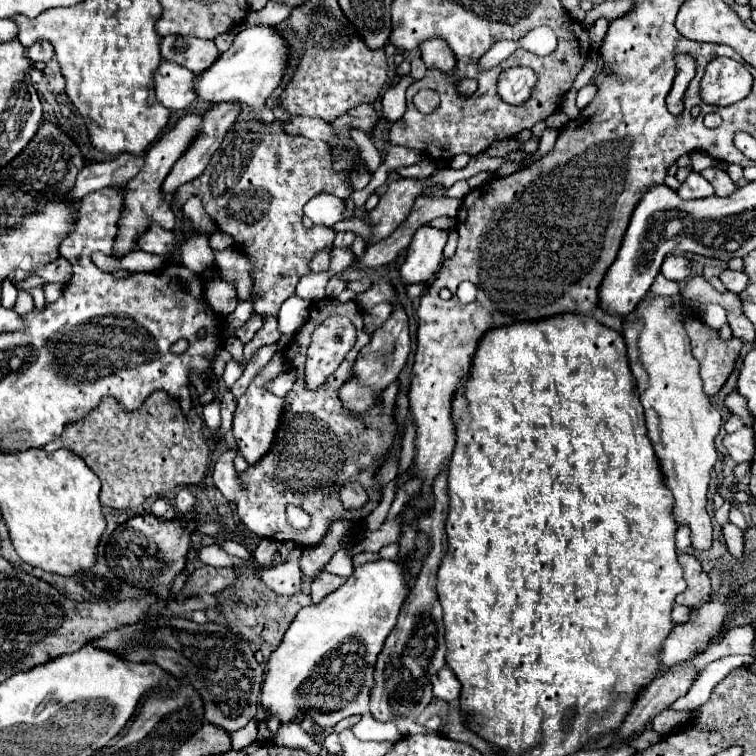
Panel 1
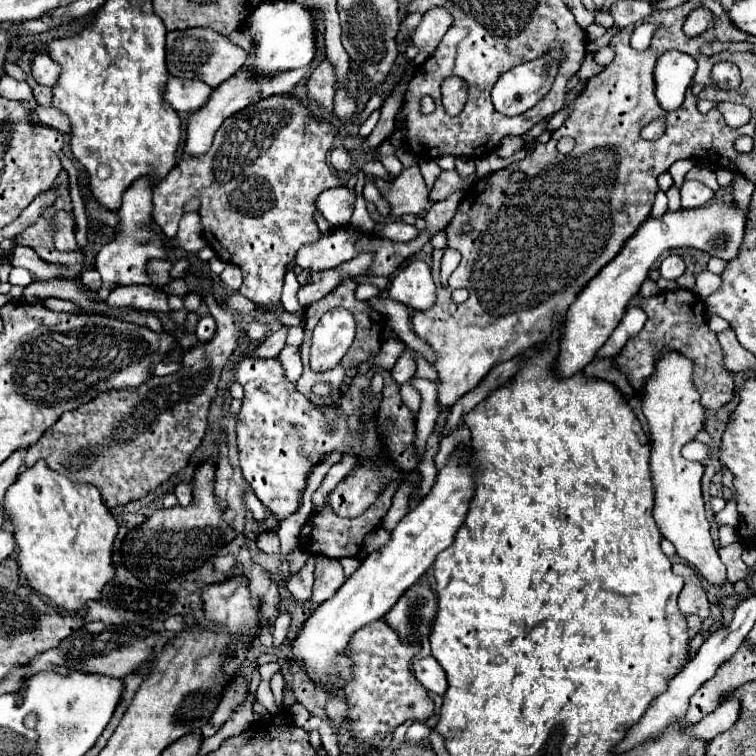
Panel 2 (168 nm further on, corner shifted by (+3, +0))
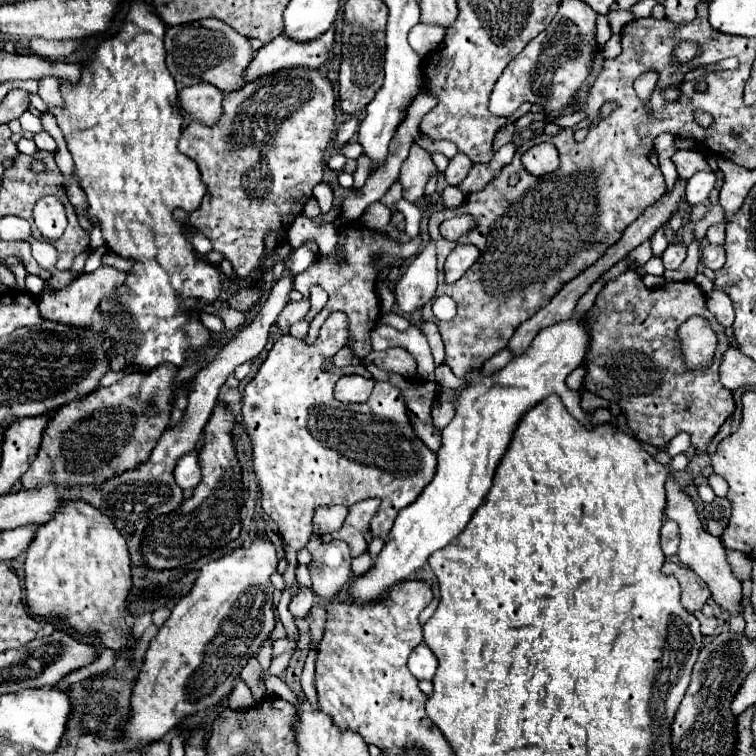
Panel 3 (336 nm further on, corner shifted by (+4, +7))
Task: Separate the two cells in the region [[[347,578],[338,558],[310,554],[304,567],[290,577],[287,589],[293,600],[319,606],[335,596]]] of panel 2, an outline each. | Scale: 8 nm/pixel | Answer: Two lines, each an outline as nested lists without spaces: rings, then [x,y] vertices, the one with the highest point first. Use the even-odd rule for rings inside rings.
[[[310,554],[304,567],[290,577],[287,589],[293,600],[309,603],[314,584],[314,566],[316,566],[316,555]]]
[[[316,555],[314,584],[309,603],[316,603],[319,606],[328,601],[328,599],[335,596],[337,590],[347,581],[347,578],[338,558]]]

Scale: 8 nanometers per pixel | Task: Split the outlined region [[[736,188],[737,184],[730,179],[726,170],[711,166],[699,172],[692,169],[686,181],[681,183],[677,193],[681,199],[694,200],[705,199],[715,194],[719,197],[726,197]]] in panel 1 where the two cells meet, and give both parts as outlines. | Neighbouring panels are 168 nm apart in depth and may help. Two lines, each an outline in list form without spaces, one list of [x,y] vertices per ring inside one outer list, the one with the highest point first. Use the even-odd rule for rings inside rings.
[[[711,166],[705,169],[699,170],[700,176],[708,180],[715,190],[715,194],[719,197],[726,197],[733,193],[737,184],[730,179],[726,170],[722,170],[717,166]]]
[[[692,169],[686,181],[681,183],[677,193],[681,199],[694,200],[712,197],[712,195],[715,195],[715,190],[708,180],[701,177],[699,172]]]

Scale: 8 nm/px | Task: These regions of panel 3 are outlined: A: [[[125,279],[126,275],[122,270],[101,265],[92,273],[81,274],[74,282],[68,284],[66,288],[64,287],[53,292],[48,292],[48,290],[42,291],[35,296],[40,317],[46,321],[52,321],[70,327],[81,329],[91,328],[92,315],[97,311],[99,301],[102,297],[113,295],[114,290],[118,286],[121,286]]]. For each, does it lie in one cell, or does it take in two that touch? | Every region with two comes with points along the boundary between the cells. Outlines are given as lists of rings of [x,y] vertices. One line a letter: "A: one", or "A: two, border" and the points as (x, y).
A: one

